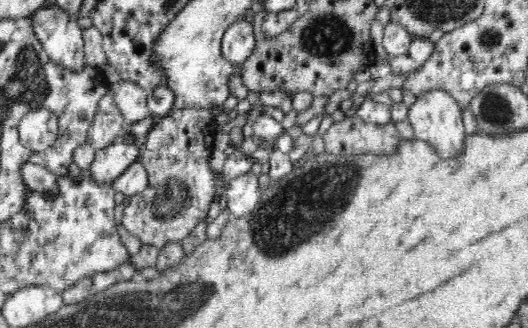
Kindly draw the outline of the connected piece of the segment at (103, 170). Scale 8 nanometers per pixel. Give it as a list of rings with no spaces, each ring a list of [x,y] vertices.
[[[129,134],[115,140],[111,146],[95,151],[95,157],[87,174],[96,184],[112,183],[133,162],[140,159],[139,148]]]

